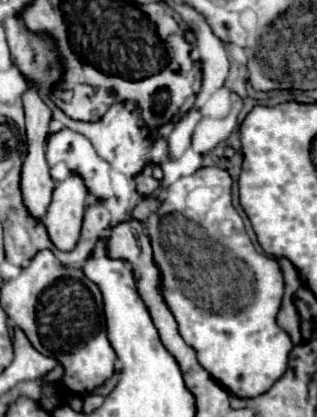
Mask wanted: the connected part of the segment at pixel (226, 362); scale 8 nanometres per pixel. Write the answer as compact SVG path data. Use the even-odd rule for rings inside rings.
M203 167L189 177L179 177L169 185L159 211L149 215L147 235L153 247L153 261L161 271L161 293L179 325L181 337L197 351L199 363L215 381L235 397L251 399L267 393L285 373L293 343L289 333L277 325L283 299L279 263L255 251L243 219L231 205L231 185L231 175L221 167ZM187 219L201 225L221 243L229 259L203 265L203 253L191 251L191 233L183 233L181 223L187 223Z

